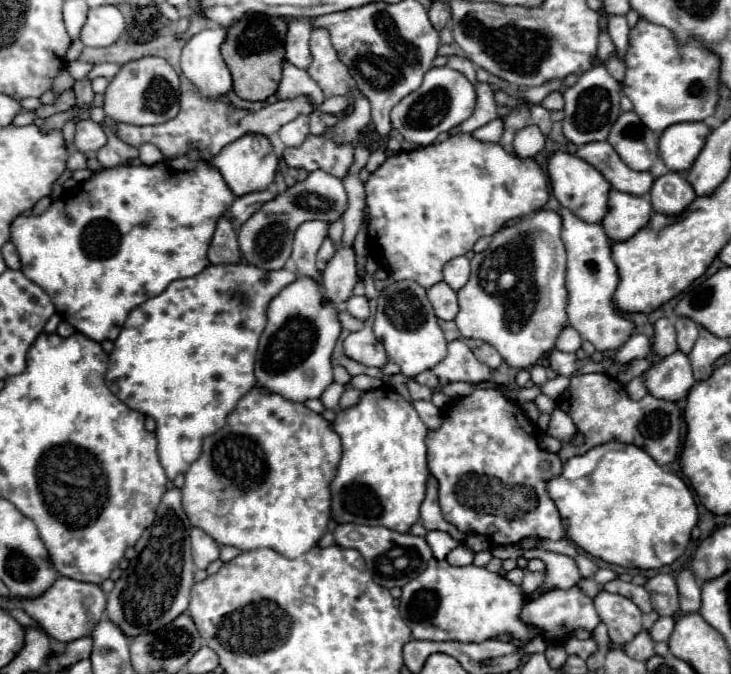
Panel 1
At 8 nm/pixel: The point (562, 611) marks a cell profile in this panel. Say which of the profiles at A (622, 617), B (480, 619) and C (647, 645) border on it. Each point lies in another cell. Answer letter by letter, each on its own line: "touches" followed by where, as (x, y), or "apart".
A: touches (596, 610)
B: touches (521, 613)
C: apart

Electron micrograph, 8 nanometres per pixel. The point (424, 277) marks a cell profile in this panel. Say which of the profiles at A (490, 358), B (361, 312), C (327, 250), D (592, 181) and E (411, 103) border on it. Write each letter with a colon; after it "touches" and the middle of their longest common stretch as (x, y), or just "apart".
A: apart
B: apart
C: apart
D: touches (549, 179)
E: touches (426, 145)

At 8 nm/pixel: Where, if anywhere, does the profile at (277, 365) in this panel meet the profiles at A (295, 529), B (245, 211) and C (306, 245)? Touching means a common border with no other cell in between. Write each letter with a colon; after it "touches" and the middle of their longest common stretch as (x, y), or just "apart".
A: touches (279, 394)
B: apart
C: touches (310, 277)

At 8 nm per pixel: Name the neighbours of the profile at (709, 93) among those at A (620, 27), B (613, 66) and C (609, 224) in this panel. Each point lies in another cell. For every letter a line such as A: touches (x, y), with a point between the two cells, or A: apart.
A: touches (628, 44)
B: touches (624, 72)
C: apart

